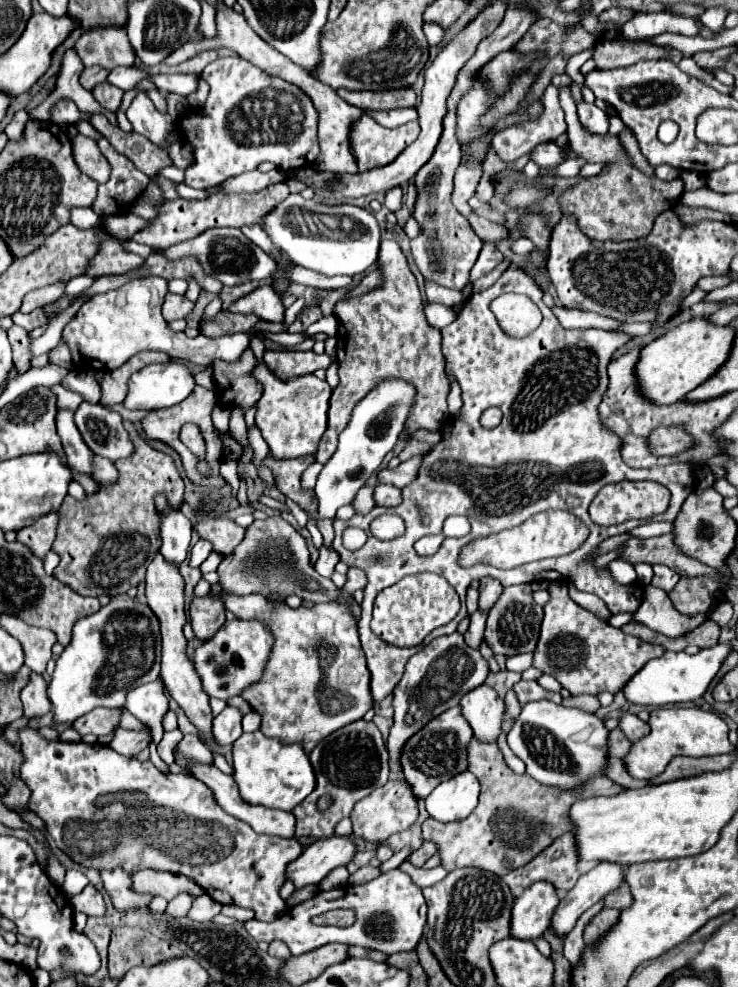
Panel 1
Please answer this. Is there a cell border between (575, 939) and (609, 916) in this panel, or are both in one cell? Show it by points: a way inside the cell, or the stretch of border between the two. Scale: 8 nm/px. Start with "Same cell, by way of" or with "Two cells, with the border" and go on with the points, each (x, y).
Two cells, with the border (586, 945), (584, 942), (584, 928), (605, 907)

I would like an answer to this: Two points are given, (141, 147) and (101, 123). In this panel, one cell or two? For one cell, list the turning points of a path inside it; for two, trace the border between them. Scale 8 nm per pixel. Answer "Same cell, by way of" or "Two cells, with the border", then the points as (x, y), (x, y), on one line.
Same cell, by way of (120, 134)

